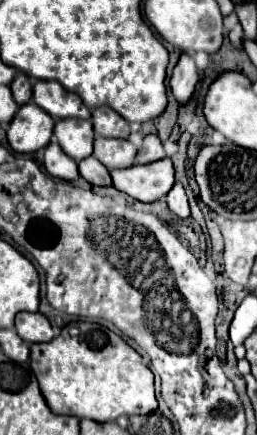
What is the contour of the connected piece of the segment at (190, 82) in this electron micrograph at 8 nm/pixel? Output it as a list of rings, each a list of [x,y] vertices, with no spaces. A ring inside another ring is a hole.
[[[183,53],[179,57],[179,63],[173,69],[173,75],[171,75],[171,91],[173,91],[175,99],[179,101],[179,105],[189,103],[189,99],[195,93],[197,83],[199,83],[199,73],[197,73],[193,55]]]

